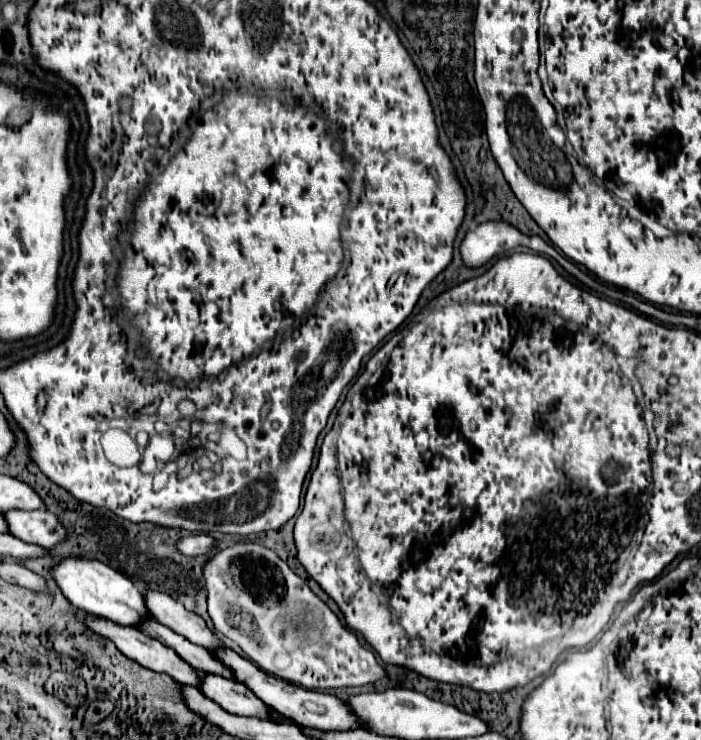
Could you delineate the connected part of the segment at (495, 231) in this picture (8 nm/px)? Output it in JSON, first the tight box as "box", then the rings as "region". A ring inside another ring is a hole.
{"box":[460,222,516,268],"region":[[[490,222],[468,231],[460,252],[466,268],[480,268],[504,248],[516,248],[516,230],[508,224]]]}

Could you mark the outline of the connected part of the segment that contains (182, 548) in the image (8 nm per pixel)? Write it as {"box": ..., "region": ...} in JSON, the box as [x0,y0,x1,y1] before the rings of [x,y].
{"box":[176,536,214,556],"region":[[[186,536],[176,542],[176,550],[182,552],[184,556],[198,556],[210,552],[214,546],[214,540],[210,536]]]}

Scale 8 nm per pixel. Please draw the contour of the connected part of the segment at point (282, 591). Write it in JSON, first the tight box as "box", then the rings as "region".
{"box":[202,542,386,690],"region":[[[238,542],[210,556],[202,566],[202,578],[208,594],[208,614],[214,622],[216,632],[236,642],[242,652],[264,672],[308,690],[364,686],[386,676],[384,666],[376,662],[374,652],[364,648],[358,642],[356,634],[342,626],[338,616],[308,588],[308,584],[300,576],[290,570],[290,566],[274,550],[254,542]]]}

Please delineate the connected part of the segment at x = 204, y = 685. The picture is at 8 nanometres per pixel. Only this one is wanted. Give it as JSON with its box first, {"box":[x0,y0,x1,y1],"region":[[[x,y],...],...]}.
{"box":[198,672,264,718],"region":[[[200,672],[200,684],[198,684],[200,692],[214,700],[216,704],[220,704],[226,712],[238,714],[238,716],[256,716],[256,718],[264,718],[264,702],[256,696],[252,696],[252,692],[248,688],[244,688],[244,684],[236,684],[236,680],[226,680],[226,676],[216,676],[210,672]]]}

